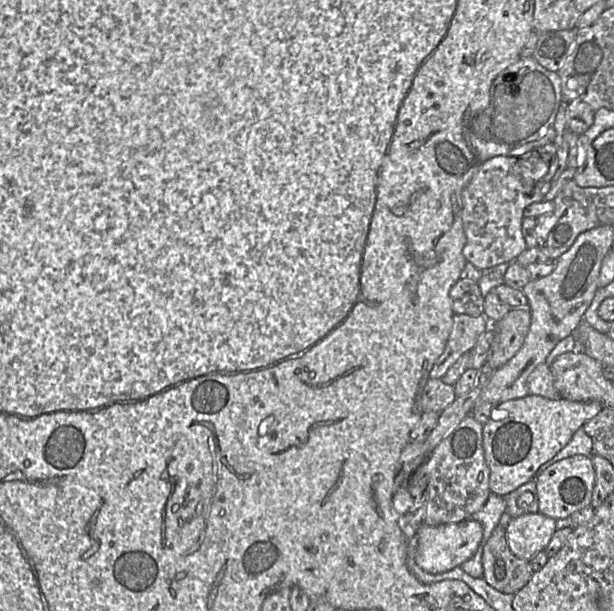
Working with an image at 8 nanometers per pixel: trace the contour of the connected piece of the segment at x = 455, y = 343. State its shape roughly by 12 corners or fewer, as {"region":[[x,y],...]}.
{"region":[[454,314],[430,378],[442,379],[491,327],[484,315]]}

